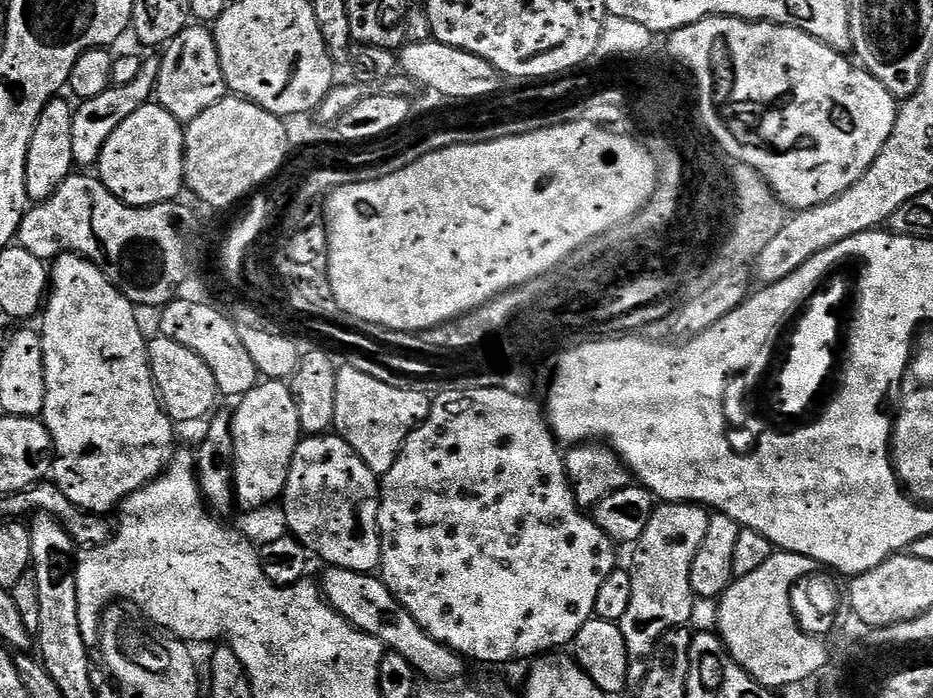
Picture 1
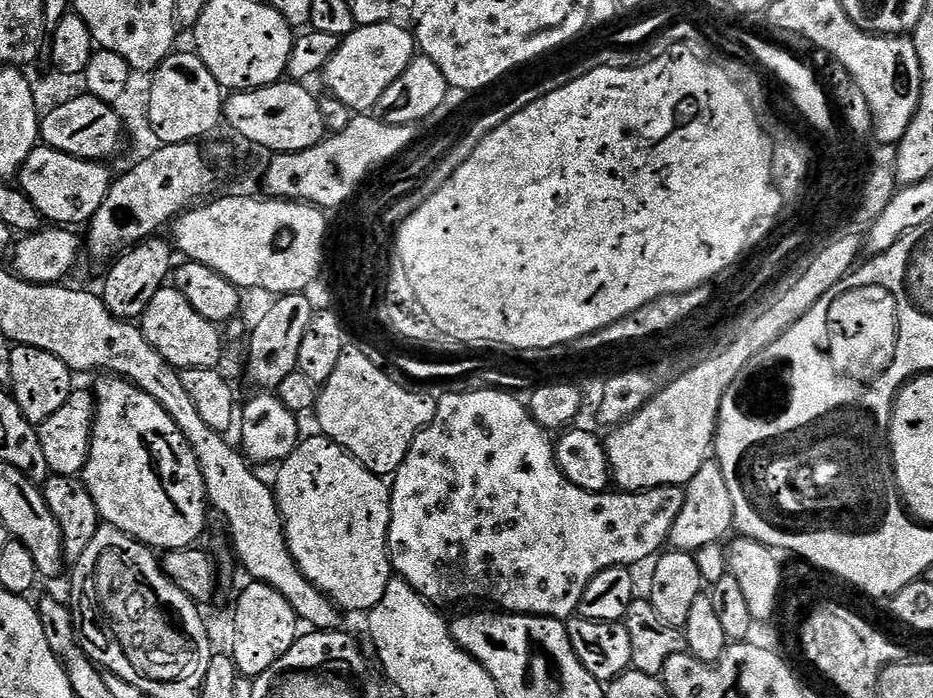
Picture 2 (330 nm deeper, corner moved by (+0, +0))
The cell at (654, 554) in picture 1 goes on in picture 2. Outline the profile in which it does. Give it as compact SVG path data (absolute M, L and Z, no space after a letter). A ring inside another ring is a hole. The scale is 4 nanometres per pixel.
M709 458L684 488L682 510L678 518L674 518L668 544L675 551L695 554L703 547L721 543L725 539L723 536L733 531L735 523L734 501L730 499L730 490L726 487L726 474L722 474L719 460Z

